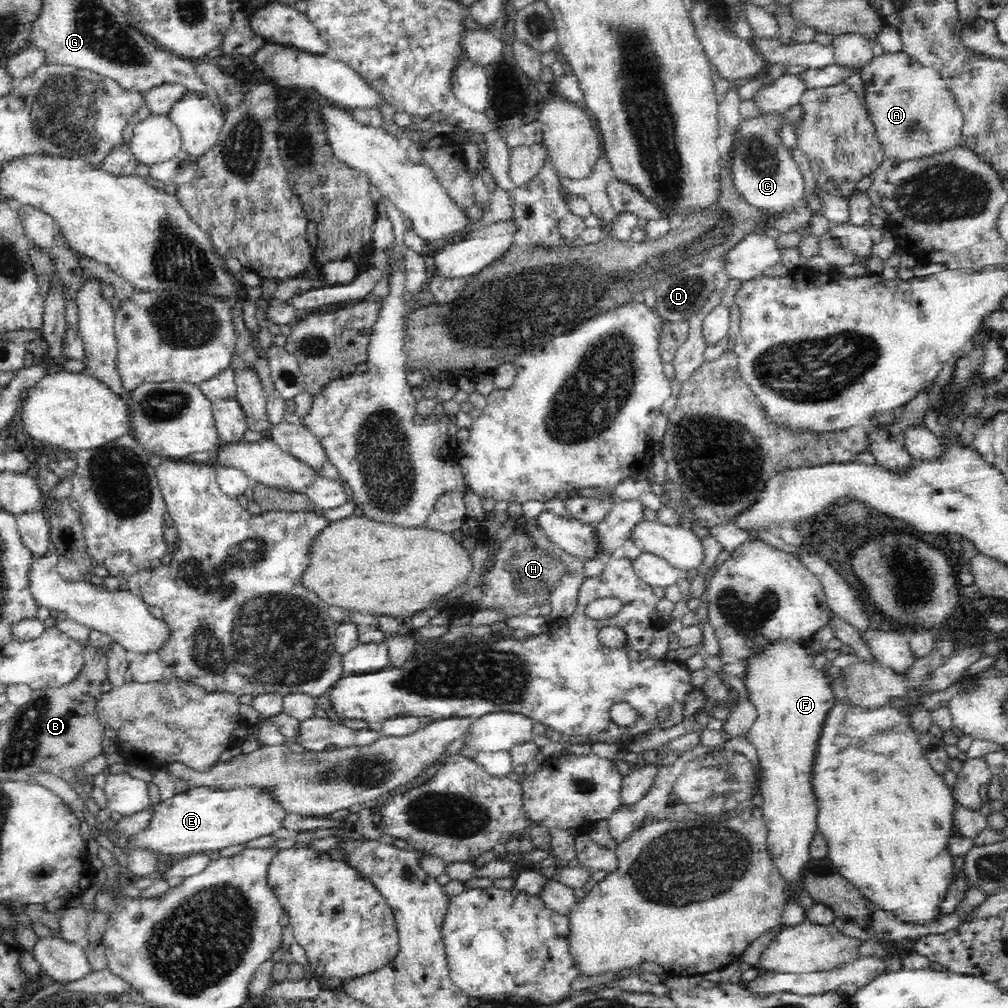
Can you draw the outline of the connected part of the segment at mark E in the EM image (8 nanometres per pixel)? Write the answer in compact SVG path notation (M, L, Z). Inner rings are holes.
M194 787L184 791L173 798L161 801L154 808L154 818L148 830L140 832L129 838L129 846L125 848L138 848L160 854L192 854L192 852L210 852L222 850L234 844L244 844L268 834L274 834L285 824L289 812L277 800L277 797L267 788L240 788L240 789L212 789L207 787Z

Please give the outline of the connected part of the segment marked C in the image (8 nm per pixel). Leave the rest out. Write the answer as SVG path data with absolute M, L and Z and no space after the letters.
M762 115L741 119L733 137L732 173L736 189L743 198L761 212L768 211L772 215L799 207L806 194L804 176L794 162L790 148L780 144Z

